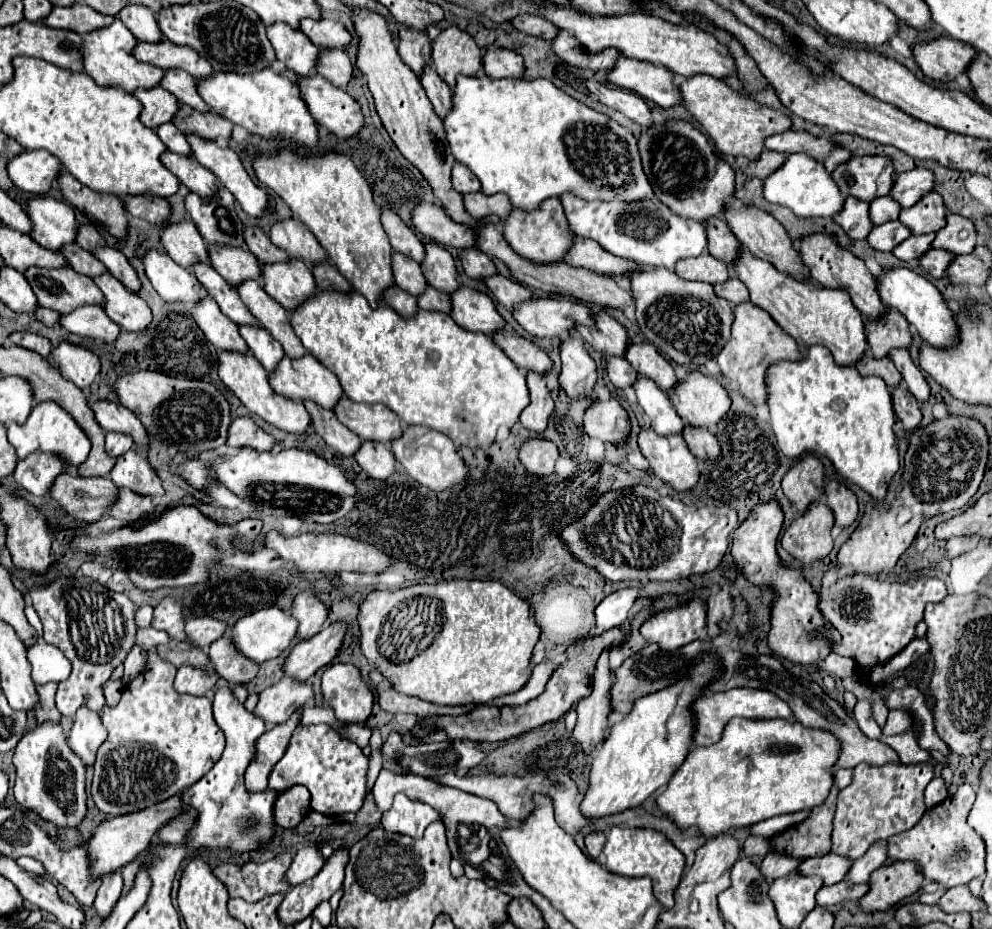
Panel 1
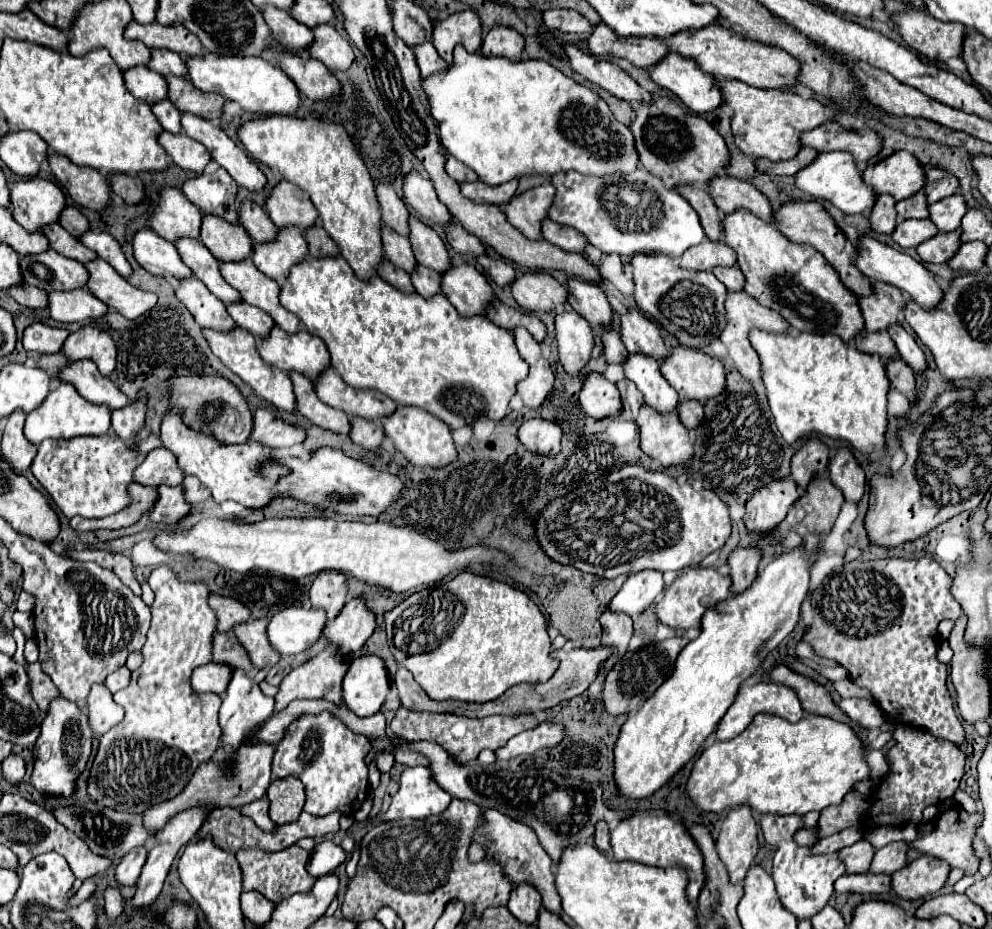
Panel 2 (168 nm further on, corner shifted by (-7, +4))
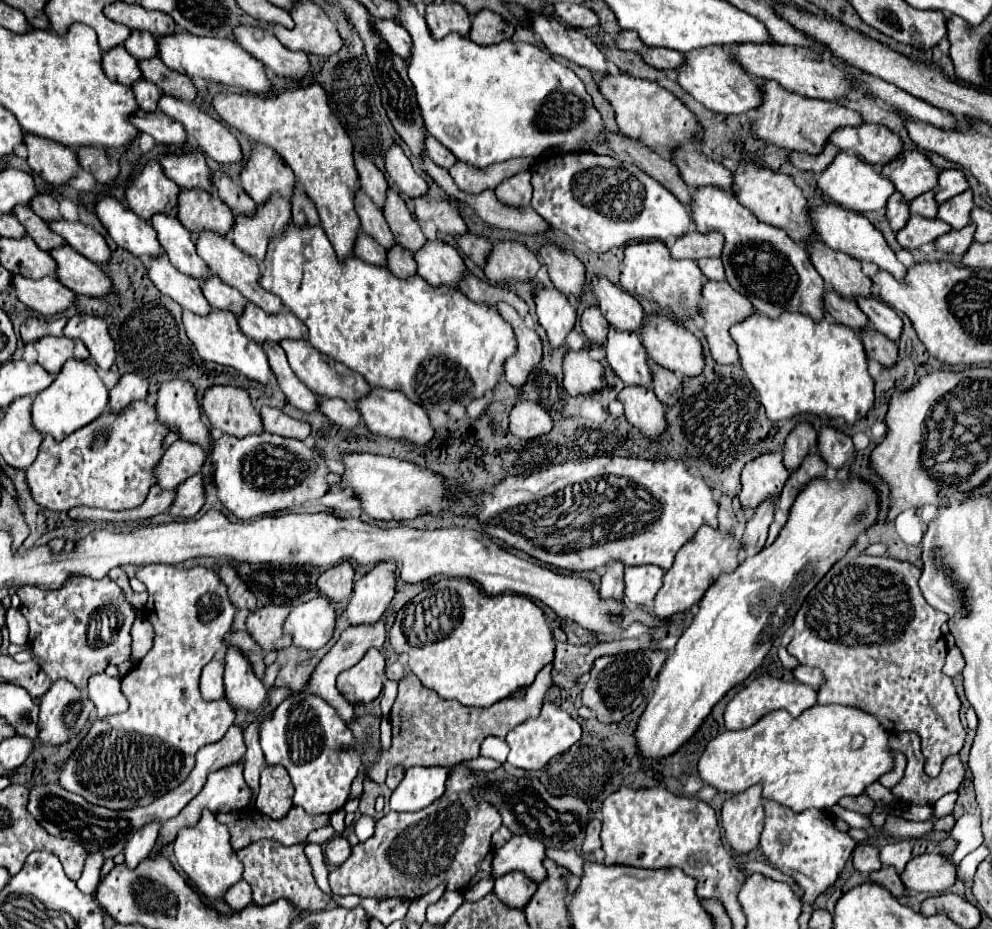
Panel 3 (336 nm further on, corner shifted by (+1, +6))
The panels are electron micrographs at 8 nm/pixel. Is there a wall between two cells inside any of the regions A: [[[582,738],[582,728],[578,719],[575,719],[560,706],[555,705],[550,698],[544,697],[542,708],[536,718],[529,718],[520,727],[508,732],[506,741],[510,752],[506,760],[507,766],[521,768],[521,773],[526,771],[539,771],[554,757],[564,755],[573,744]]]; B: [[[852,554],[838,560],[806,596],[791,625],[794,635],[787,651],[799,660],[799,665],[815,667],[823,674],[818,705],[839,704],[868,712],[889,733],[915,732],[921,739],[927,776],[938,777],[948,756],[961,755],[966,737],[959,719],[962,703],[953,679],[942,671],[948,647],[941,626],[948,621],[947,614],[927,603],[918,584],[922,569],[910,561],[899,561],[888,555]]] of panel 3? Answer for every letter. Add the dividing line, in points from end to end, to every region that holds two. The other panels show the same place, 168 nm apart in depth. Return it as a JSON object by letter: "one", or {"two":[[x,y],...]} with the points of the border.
{"A":"one","B":"one"}

